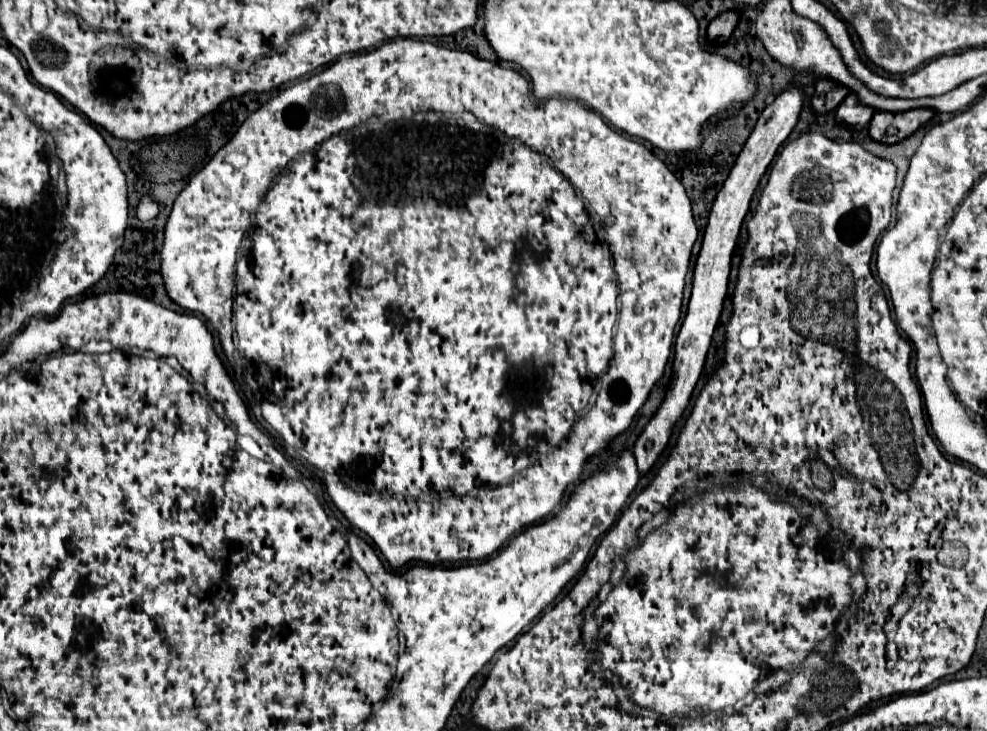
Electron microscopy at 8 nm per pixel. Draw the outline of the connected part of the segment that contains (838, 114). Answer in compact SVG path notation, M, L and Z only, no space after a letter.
M849 93L835 111L835 121L839 123L845 121L849 127L857 131L861 131L871 121L871 117L873 117L873 109L861 105L853 93Z

